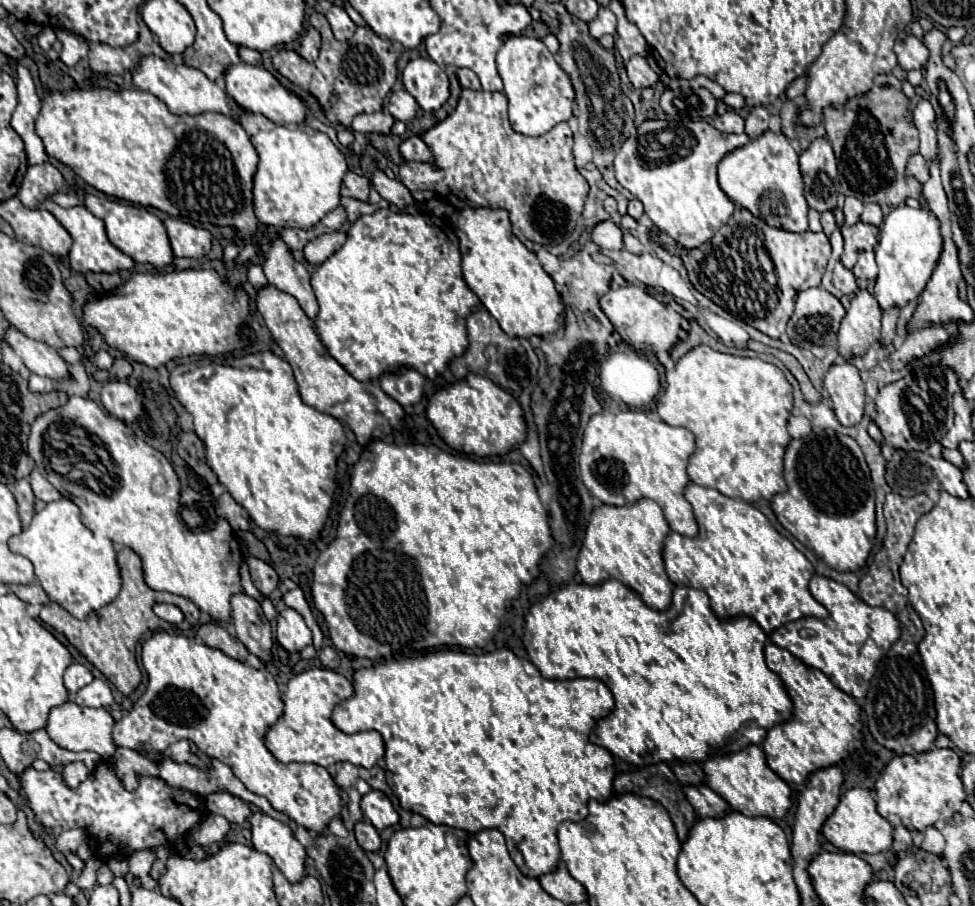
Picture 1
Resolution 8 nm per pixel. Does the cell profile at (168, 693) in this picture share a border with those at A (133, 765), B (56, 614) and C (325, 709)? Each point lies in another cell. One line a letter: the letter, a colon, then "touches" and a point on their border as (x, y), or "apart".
A: touches (131, 748)
B: touches (163, 630)
C: touches (273, 754)

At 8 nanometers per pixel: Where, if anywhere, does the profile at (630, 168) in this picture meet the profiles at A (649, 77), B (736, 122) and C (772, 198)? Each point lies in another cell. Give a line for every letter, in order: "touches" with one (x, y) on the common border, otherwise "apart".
A: apart
B: touches (724, 132)
C: touches (717, 174)

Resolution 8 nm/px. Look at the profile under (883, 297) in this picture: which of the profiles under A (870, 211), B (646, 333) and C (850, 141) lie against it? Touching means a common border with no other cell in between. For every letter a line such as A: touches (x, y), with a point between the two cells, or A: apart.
A: touches (882, 222)
B: apart
C: touches (896, 206)

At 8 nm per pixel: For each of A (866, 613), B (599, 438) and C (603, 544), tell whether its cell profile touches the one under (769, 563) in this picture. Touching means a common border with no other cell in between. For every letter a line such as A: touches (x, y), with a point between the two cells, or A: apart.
A: touches (808, 616)
B: touches (693, 516)
C: touches (663, 560)

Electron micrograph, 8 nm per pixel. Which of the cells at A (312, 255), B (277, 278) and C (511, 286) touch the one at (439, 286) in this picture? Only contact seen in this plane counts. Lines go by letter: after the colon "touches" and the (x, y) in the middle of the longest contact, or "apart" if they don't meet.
A: touches (335, 251)
B: touches (314, 295)
C: touches (460, 263)

